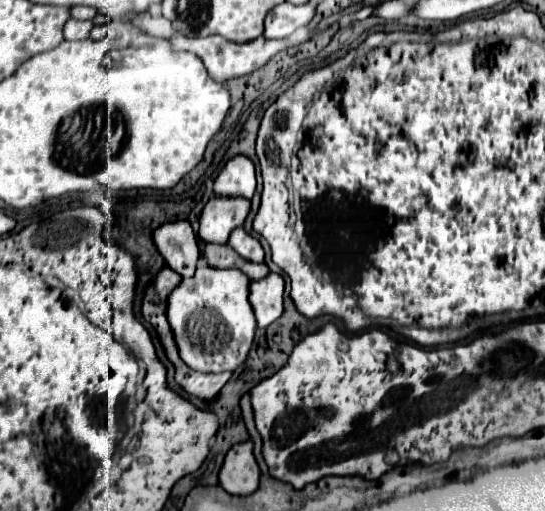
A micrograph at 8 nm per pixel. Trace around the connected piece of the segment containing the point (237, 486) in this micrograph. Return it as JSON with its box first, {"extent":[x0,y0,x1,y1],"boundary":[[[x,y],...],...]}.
{"extent":[219,443,259,495],"boundary":[[[237,443],[227,453],[219,473],[219,485],[229,495],[251,495],[259,485],[259,467],[253,457],[253,443]]]}

